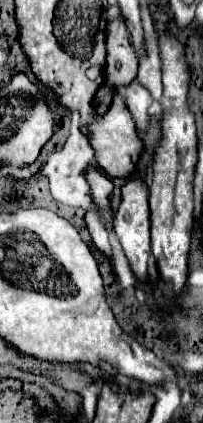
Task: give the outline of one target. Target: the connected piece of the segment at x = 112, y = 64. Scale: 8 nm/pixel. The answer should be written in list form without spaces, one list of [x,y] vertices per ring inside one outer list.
[[[117,16],[107,26],[107,82],[95,96],[95,108],[103,114],[113,98],[113,92],[127,86],[137,76],[137,54],[129,40],[129,30],[123,16]]]

